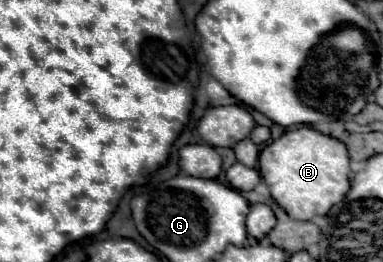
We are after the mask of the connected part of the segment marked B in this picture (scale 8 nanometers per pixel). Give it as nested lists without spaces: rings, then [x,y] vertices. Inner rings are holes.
[[[313,127],[285,131],[277,141],[271,141],[259,155],[259,173],[269,185],[271,197],[299,221],[311,221],[343,199],[349,191],[349,155],[341,141],[319,133]]]

